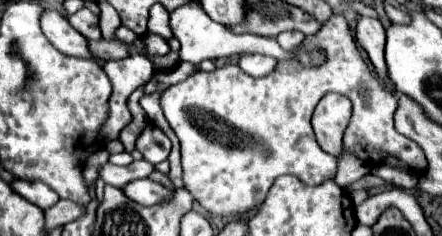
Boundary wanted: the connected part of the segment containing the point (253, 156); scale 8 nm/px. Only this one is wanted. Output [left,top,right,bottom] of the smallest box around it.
[160,16,426,216]

